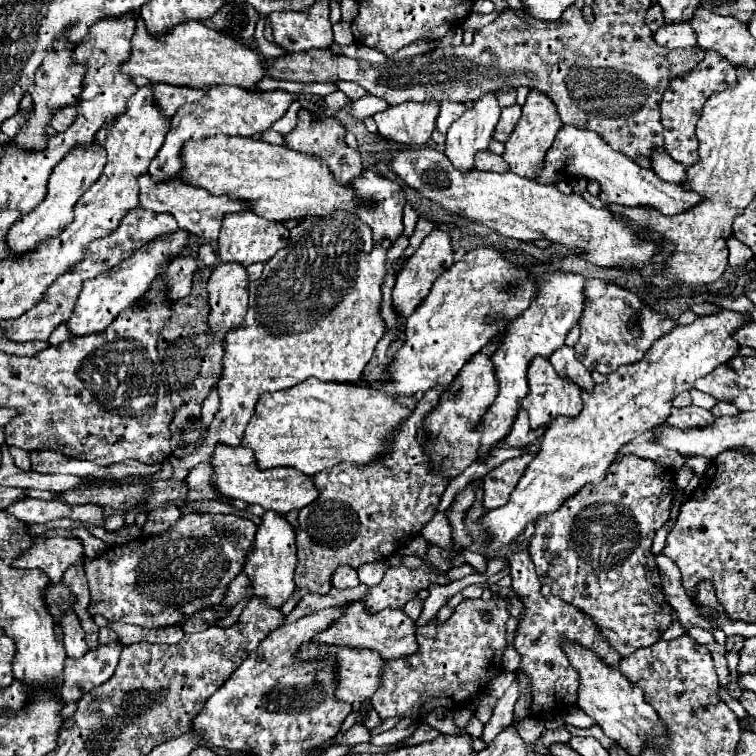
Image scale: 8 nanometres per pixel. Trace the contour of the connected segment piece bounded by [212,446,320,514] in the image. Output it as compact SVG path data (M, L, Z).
M216 446L212 456L212 466L216 470L214 474L214 488L228 498L238 498L248 504L260 504L266 510L276 510L278 514L286 514L290 510L302 510L310 502L318 498L318 490L310 476L300 474L292 468L272 468L272 470L260 470L256 466L256 458L252 450L244 446Z

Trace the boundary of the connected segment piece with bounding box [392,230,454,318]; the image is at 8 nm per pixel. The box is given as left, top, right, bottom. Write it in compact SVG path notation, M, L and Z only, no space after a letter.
M442 230L430 232L424 238L422 246L408 258L404 268L398 272L398 280L396 280L396 286L392 292L394 312L400 314L402 318L408 318L416 310L416 306L420 306L420 302L430 294L430 288L436 282L436 278L448 268L448 264L452 266L452 262L454 262L452 256L454 256L454 252L452 252L452 244L450 244L450 236Z

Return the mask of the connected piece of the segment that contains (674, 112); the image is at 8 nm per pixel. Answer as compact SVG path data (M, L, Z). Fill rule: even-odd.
M704 50L704 60L700 62L700 66L696 70L690 70L688 74L682 74L680 78L674 78L668 84L668 90L662 96L664 148L676 162L682 162L684 166L692 166L692 162L696 162L696 158L700 158L698 156L698 138L694 136L694 130L696 130L696 122L702 114L702 106L712 94L726 90L726 86L732 86L732 82L736 82L736 68L728 60L724 60L720 54L716 54L712 50L710 52Z

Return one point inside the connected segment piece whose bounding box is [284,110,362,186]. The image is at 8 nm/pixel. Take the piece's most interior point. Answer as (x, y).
(325, 137)

